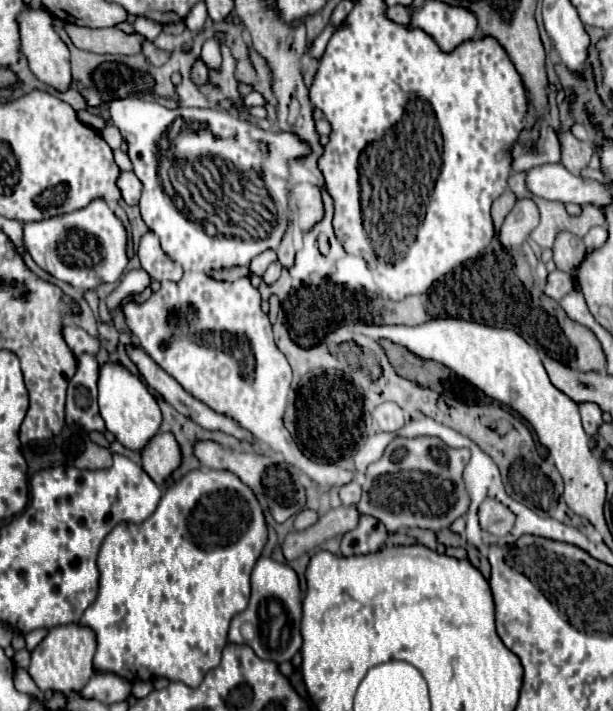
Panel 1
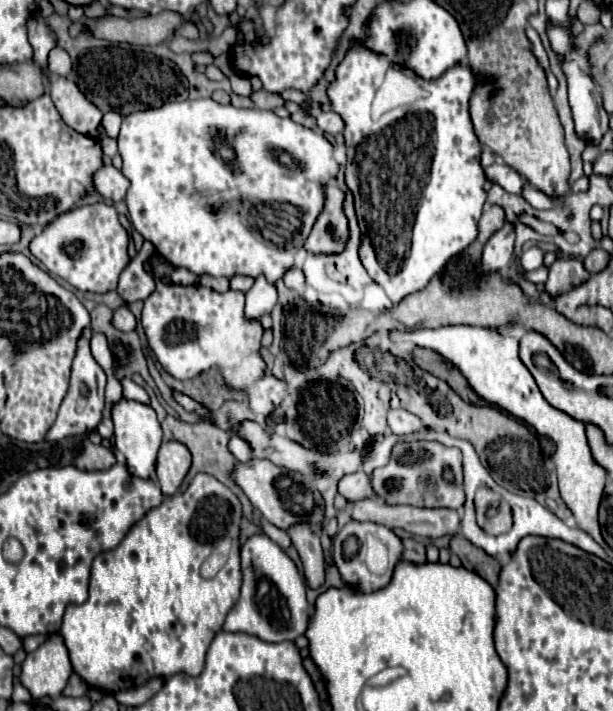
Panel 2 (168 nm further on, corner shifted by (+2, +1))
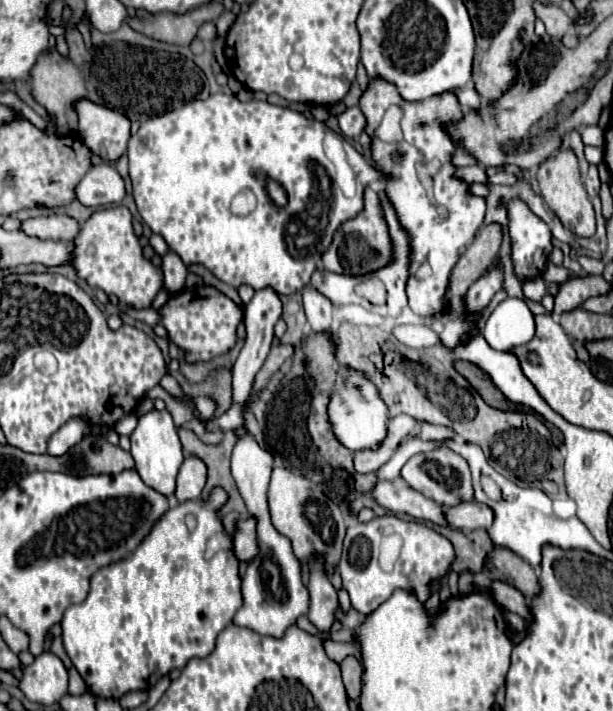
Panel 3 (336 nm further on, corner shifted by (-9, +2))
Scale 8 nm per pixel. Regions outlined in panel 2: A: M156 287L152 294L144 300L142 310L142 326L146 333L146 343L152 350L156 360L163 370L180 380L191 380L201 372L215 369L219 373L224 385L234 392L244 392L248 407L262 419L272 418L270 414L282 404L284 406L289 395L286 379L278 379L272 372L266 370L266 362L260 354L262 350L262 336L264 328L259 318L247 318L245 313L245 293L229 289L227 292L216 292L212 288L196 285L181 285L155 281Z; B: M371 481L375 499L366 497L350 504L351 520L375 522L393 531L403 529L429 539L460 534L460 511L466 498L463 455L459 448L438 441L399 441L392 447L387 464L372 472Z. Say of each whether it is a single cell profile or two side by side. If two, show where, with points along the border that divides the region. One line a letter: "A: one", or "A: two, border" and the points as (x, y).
A: one
B: two, border (375, 499), (377, 498), (389, 505), (409, 504), (416, 507), (450, 508), (459, 511)

